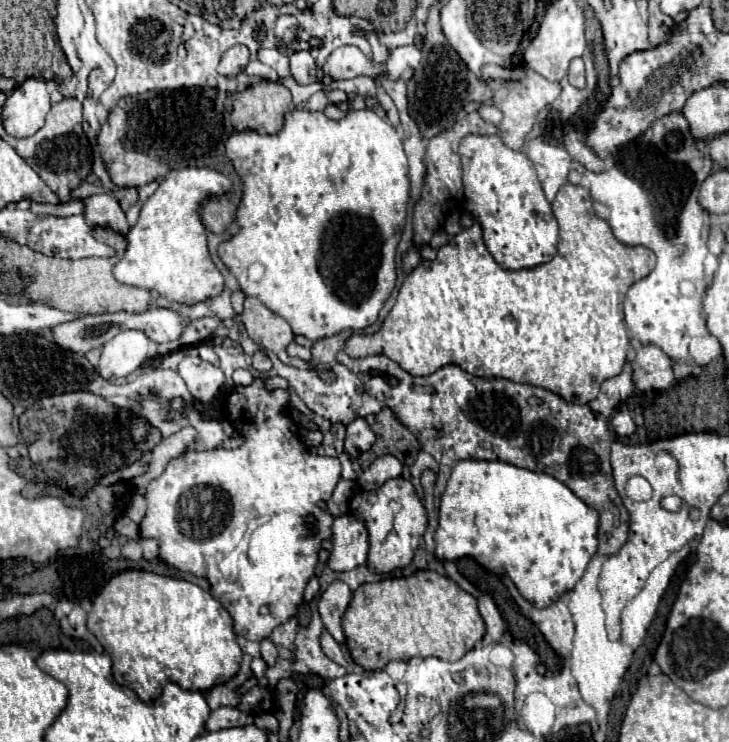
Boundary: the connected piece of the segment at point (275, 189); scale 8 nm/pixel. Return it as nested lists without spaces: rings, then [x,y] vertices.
[[[292,110],[284,126],[278,134],[256,134],[256,132],[234,132],[226,142],[226,156],[232,160],[234,170],[242,180],[242,200],[236,210],[236,224],[240,232],[230,240],[218,246],[218,256],[226,264],[226,268],[238,278],[238,284],[246,296],[258,298],[268,310],[282,316],[294,334],[302,334],[308,340],[318,340],[326,336],[334,336],[342,330],[362,330],[376,322],[378,312],[382,310],[384,302],[388,300],[390,292],[396,284],[396,246],[402,236],[402,228],[406,224],[406,206],[410,198],[410,178],[408,178],[408,162],[402,148],[402,140],[398,132],[382,120],[372,110],[350,110],[340,120],[330,120],[322,112],[310,110]]]

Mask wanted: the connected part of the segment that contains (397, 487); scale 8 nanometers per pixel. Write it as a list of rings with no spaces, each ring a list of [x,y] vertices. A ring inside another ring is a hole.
[[[392,478],[384,482],[378,490],[358,492],[350,502],[350,512],[358,520],[364,520],[370,534],[370,552],[368,552],[368,570],[374,574],[388,574],[398,568],[406,568],[412,562],[414,548],[420,542],[422,532],[426,530],[426,510],[420,502],[414,486],[404,478]],[[390,502],[398,502],[402,510],[398,516],[392,512]]]

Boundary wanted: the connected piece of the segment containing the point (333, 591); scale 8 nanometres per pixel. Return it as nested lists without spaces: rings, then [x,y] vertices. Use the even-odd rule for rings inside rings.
[[[334,582],[328,586],[326,592],[322,592],[320,602],[318,602],[318,610],[320,610],[320,618],[326,626],[326,630],[330,632],[330,636],[338,642],[344,644],[344,630],[342,630],[342,616],[348,608],[352,600],[352,590],[344,584],[344,582]]]

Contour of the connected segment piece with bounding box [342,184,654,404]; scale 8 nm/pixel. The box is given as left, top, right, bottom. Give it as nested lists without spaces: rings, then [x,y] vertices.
[[[564,184],[558,190],[558,194],[556,194],[556,198],[552,202],[552,210],[554,210],[554,216],[556,216],[556,220],[560,224],[560,240],[558,240],[558,254],[548,264],[542,264],[542,266],[532,268],[532,270],[516,270],[516,272],[502,270],[494,262],[494,258],[490,256],[490,252],[486,250],[486,246],[482,242],[482,228],[480,228],[480,224],[474,222],[470,228],[462,230],[446,246],[442,246],[438,250],[438,258],[436,260],[424,260],[418,268],[414,268],[414,272],[404,280],[394,308],[390,310],[390,314],[386,316],[382,328],[376,334],[372,334],[372,336],[352,334],[344,342],[342,350],[348,356],[352,356],[352,358],[364,358],[364,356],[372,356],[372,354],[384,354],[390,360],[394,360],[396,364],[400,364],[412,376],[430,376],[436,370],[440,370],[442,366],[446,366],[446,364],[456,364],[462,370],[466,370],[468,374],[472,374],[472,376],[480,376],[480,378],[506,378],[506,380],[512,380],[512,382],[518,382],[518,384],[532,384],[532,386],[556,392],[558,396],[562,396],[570,404],[588,404],[588,402],[592,402],[598,396],[600,384],[606,378],[612,378],[612,376],[620,374],[622,366],[626,364],[626,354],[628,354],[628,348],[630,348],[630,338],[628,338],[628,330],[626,330],[626,324],[624,324],[622,302],[624,302],[624,296],[626,296],[628,288],[636,280],[642,280],[644,276],[648,276],[648,272],[652,272],[652,268],[654,268],[654,260],[652,260],[654,254],[648,248],[642,248],[642,246],[630,248],[630,246],[620,244],[612,236],[610,226],[594,214],[590,192],[586,188],[582,188],[582,186]]]

